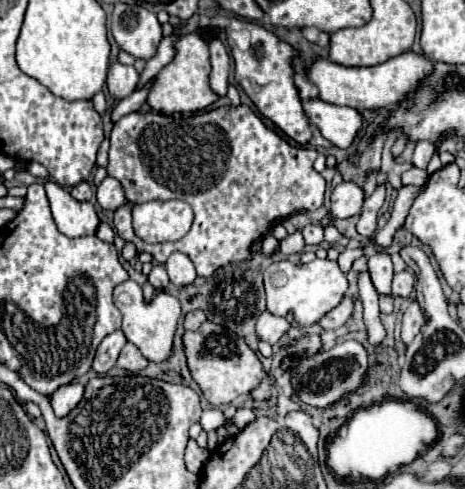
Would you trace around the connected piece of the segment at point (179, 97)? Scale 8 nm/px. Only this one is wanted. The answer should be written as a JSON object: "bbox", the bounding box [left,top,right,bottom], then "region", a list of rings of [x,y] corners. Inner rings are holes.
{"bbox":[147,34,217,114],"region":[[[185,34],[177,44],[177,56],[173,58],[171,64],[167,64],[153,82],[153,88],[149,92],[147,104],[163,114],[173,114],[173,112],[197,112],[209,108],[213,102],[217,102],[217,94],[213,94],[209,86],[209,48],[207,42],[199,34]]]}

